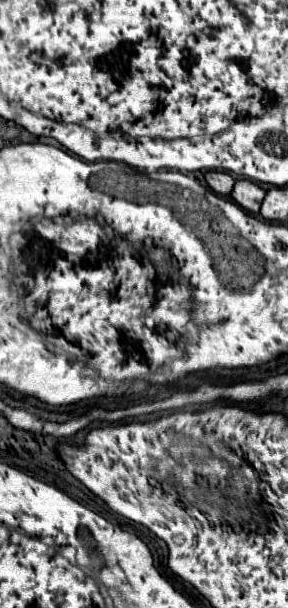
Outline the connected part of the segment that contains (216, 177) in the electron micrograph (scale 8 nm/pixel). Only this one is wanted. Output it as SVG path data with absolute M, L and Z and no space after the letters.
M206 172L204 178L206 178L206 184L208 184L216 194L230 196L232 186L234 186L234 178L232 178L230 174L226 174L226 172Z

